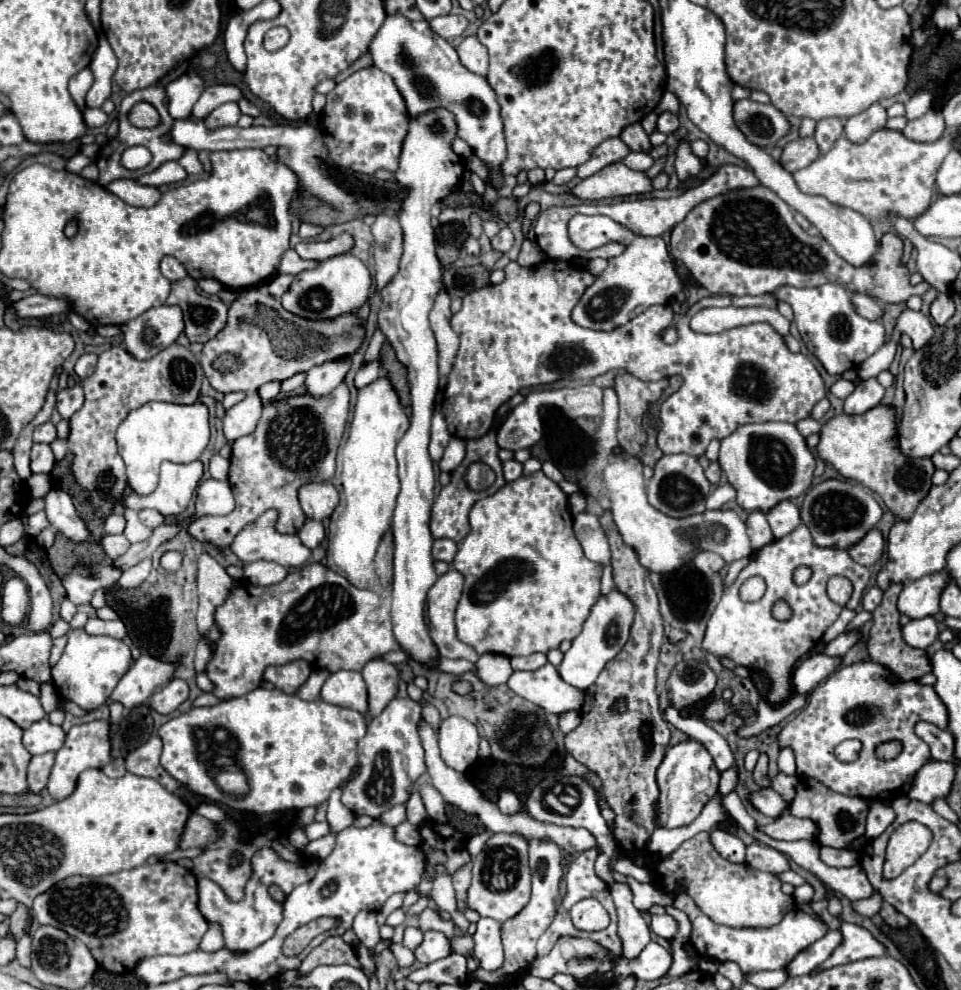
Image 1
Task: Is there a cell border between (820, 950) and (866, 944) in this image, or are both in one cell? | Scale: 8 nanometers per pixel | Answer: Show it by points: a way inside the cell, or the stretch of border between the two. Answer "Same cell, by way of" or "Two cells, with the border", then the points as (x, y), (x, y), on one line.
Two cells, with the border (811, 974), (820, 963), (823, 963), (830, 957), (835, 946), (839, 945), (839, 942), (842, 940), (841, 932), (839, 931)

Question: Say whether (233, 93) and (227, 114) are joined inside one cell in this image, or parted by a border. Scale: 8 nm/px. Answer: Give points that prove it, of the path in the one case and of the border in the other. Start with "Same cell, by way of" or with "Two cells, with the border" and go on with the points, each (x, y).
Two cells, with the border (204, 120), (206, 119), (206, 117), (210, 116), (210, 113), (214, 112), (214, 109), (220, 107), (220, 105), (229, 102), (238, 102)

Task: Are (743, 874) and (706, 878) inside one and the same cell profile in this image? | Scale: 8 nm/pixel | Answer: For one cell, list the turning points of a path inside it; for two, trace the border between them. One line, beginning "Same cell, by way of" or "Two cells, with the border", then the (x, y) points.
Same cell, by way of (728, 869)

